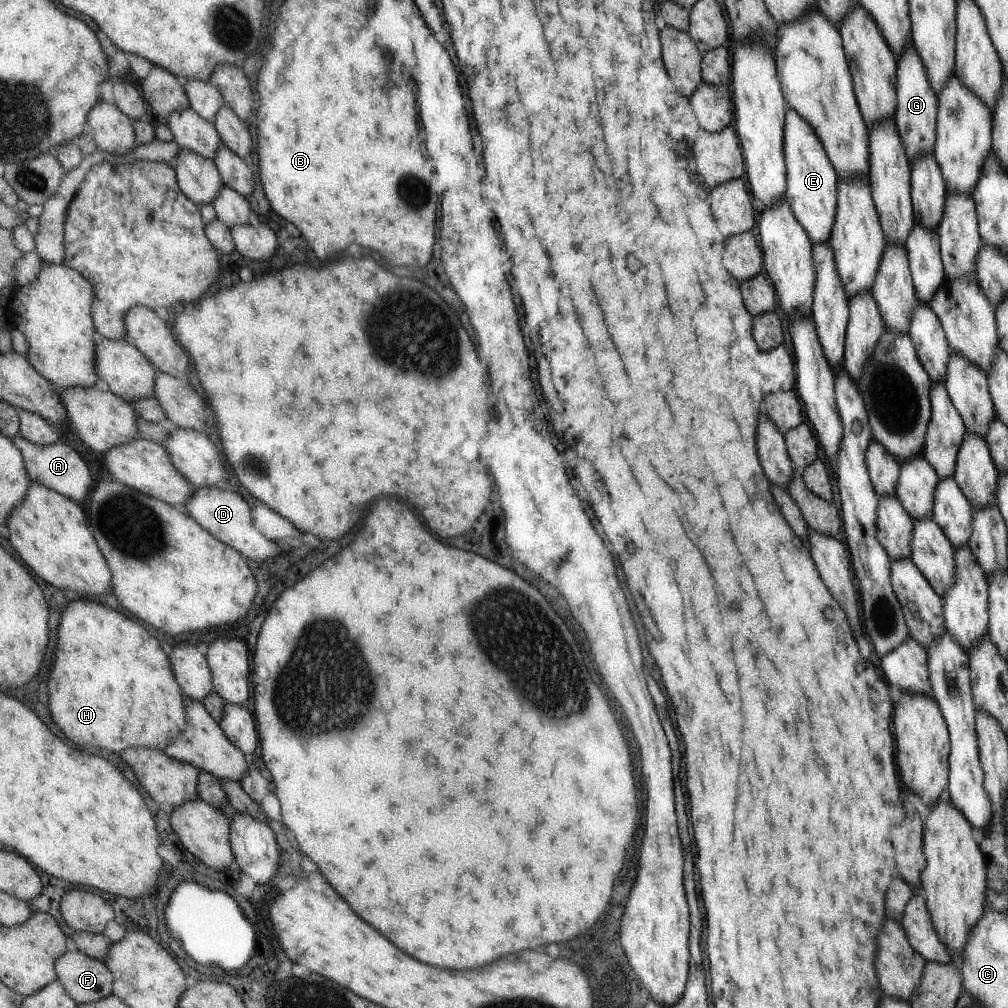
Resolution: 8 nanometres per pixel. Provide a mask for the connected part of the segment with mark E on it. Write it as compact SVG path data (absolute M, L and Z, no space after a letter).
M787 110L783 130L786 165L785 200L790 203L794 217L806 229L813 245L825 243L829 241L837 210L838 175L835 174L818 135L795 110Z

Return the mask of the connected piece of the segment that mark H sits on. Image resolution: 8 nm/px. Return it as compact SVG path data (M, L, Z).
M73 600L63 614L57 644L55 666L49 680L51 712L55 722L75 744L97 746L111 752L121 752L131 746L163 748L167 740L177 738L186 726L181 688L171 674L169 660L159 642L133 618L97 600Z

